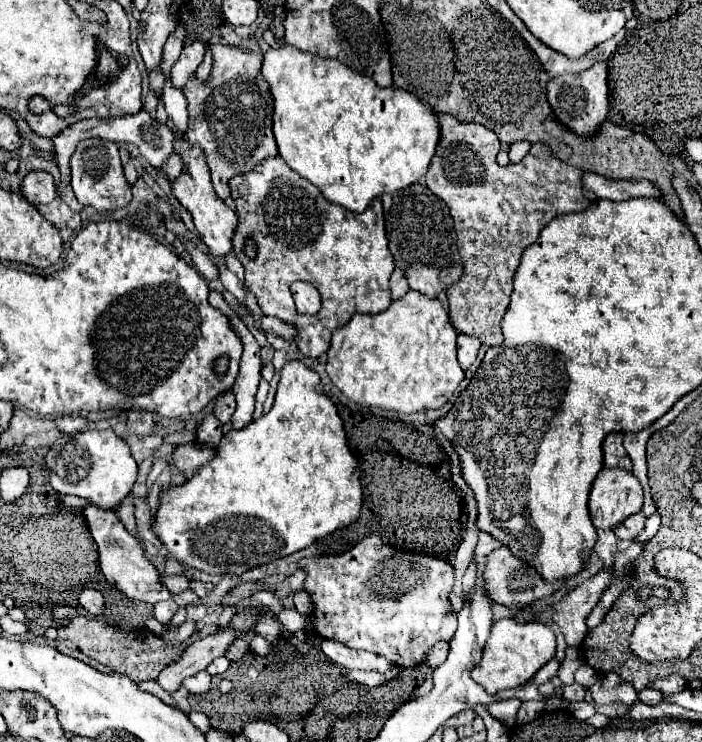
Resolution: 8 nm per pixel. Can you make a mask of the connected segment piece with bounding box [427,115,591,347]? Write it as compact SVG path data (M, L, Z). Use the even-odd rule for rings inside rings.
M439 115L439 121L441 121L441 141L433 157L433 163L427 171L427 187L447 203L457 231L459 255L463 259L461 279L451 287L447 287L449 321L457 333L477 337L487 347L499 347L503 343L501 319L509 307L509 295L513 291L511 281L519 265L521 253L531 243L537 241L541 229L551 219L565 213L585 211L591 205L591 201L583 195L583 185L581 185L583 171L559 161L549 151L547 145L535 143L521 163L507 165L505 169L499 167L495 161L499 151L499 139L491 129L477 123L461 123L451 115Z

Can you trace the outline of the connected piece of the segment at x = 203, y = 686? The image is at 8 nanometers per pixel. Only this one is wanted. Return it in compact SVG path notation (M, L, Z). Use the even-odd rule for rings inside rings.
M201 671L197 675L191 675L183 681L183 687L189 689L189 693L205 693L211 689L211 677L207 671Z

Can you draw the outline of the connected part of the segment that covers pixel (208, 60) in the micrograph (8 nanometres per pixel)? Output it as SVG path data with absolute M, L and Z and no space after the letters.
M205 43L205 59L203 59L203 63L197 67L195 75L197 75L199 79L207 81L207 77L209 77L209 73L211 73L211 65L213 65L213 55L211 55L211 49L209 49L209 45Z

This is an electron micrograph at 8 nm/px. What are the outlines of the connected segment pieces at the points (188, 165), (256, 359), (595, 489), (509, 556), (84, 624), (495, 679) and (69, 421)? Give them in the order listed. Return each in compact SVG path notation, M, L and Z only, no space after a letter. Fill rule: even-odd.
M171 120L166 122L167 126L175 133L175 143L173 143L173 149L175 153L183 159L183 171L177 179L171 181L171 191L173 191L173 197L179 199L179 203L191 213L193 217L193 223L195 223L195 229L201 237L201 241L209 247L209 253L213 257L223 257L227 255L233 245L231 245L231 237L235 233L235 227L237 227L237 215L235 211L231 211L213 191L211 187L211 179L209 179L209 167L207 167L207 161L205 161L205 153L201 151L201 147L189 143L185 139L185 133L179 131Z
M209 293L209 303L217 307L219 311L225 311L225 315L231 319L235 333L241 337L243 343L243 357L239 365L239 375L233 385L233 393L237 397L237 409L233 413L233 429L243 429L247 423L253 421L253 411L255 411L255 393L261 381L261 353L259 353L259 343L251 335L251 331L245 327L245 323L239 319L239 315L225 303L225 299L217 293Z
M621 467L599 471L589 493L589 515L597 529L613 529L627 515L639 513L643 489L639 481Z
M499 547L499 549L495 549L493 553L489 553L489 555L485 557L483 579L485 579L487 597L489 597L493 603L499 603L499 605L509 607L509 609L527 607L527 605L531 605L533 601L539 601L539 599L545 599L545 597L553 595L553 593L563 585L563 581L559 581L557 585L547 585L545 579L541 579L541 575L537 575L535 569L523 565L523 561L517 559L517 557L511 553L509 547Z
M57 607L53 611L55 623L59 625L59 637L69 639L77 645L77 649L93 659L97 659L99 663L111 667L115 673L127 675L131 681L141 683L141 681L149 681L149 679L157 679L157 675L173 661L177 661L177 657L187 649L189 643L181 643L181 645L167 645L165 641L161 641L161 637L149 633L147 629L141 631L117 631L97 619L87 619L81 613L77 613L73 607ZM69 619L67 625L63 625L63 621Z
M501 619L495 621L491 627L491 635L483 647L483 657L479 665L473 667L471 677L479 683L487 693L495 695L503 689L519 687L549 661L555 657L555 633L547 625L537 623L515 623L515 619Z
M67 415L67 417L57 417L55 419L55 425L63 433L77 433L79 429L85 429L87 419L79 417L79 415Z

